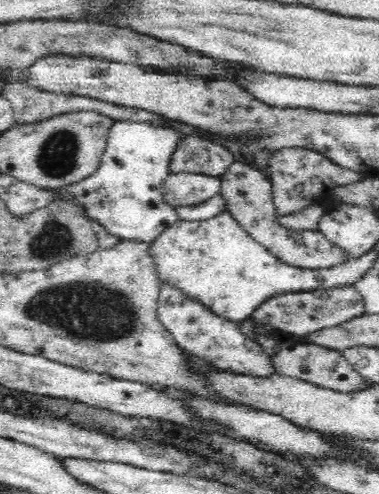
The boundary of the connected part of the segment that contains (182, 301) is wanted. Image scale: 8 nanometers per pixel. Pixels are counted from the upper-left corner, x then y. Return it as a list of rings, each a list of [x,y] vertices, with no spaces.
[[[161,284],[161,296],[158,299],[158,319],[162,325],[174,336],[178,346],[204,359],[216,369],[232,371],[232,373],[248,376],[270,376],[274,374],[274,367],[270,359],[262,352],[252,339],[239,331],[236,323],[214,315],[208,307],[187,298],[180,290]]]

